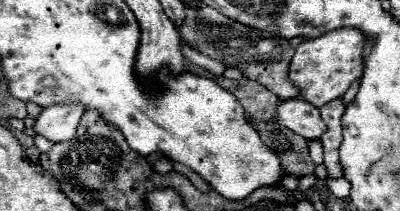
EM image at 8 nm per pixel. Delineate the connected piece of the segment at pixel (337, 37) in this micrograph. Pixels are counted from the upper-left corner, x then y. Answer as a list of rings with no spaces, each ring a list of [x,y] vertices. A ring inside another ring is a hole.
[[[336,29],[328,35],[322,35],[318,39],[302,41],[296,47],[296,53],[290,61],[288,77],[294,83],[294,87],[300,91],[300,97],[304,101],[310,101],[314,107],[322,107],[334,99],[340,99],[352,81],[356,81],[362,75],[362,47],[364,47],[364,35],[358,29]]]

